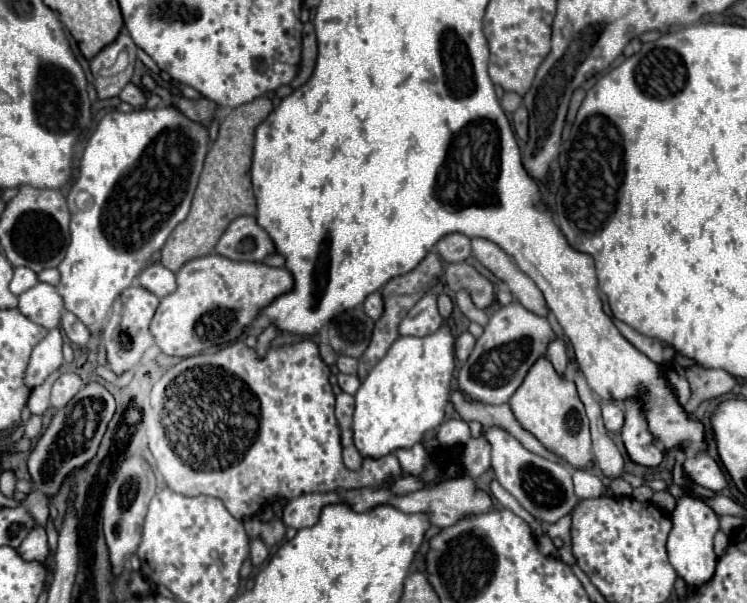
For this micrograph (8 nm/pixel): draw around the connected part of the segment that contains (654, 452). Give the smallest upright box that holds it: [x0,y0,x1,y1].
[621,401,663,467]

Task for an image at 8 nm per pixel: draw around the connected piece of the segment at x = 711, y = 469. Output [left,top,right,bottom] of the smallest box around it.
[683,453,727,491]

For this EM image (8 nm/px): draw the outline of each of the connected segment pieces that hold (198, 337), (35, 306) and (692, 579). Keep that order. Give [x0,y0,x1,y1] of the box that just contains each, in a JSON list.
[[151,253,293,357],[19,283,63,329],[667,487,719,587]]

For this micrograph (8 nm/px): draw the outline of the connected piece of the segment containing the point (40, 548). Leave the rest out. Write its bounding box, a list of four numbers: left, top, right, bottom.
[17,527,47,563]

